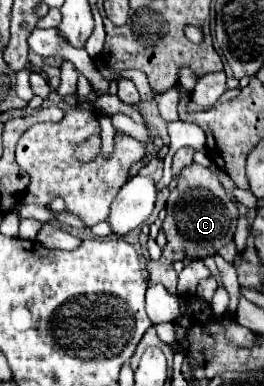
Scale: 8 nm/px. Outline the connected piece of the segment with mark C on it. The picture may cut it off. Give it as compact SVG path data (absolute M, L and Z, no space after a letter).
M192 163L186 167L180 175L178 187L172 189L166 205L166 221L164 231L168 237L168 245L164 247L164 253L160 261L148 261L148 279L152 283L162 283L170 293L176 293L176 279L178 273L172 267L172 261L188 259L188 257L208 257L216 253L220 247L224 247L228 241L232 241L238 209L232 203L230 195L224 191L224 187L218 183L216 175L210 173L206 167L200 167Z

